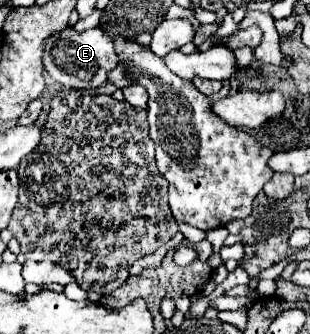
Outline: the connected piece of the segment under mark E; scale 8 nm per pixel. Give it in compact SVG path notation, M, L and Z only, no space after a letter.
M66 27L66 29L50 35L44 41L44 57L42 57L44 69L56 83L60 83L64 87L72 87L76 91L94 91L102 85L106 85L110 71L118 65L116 59L118 57L116 57L112 39L100 27L86 29L82 33L78 33L72 27Z

